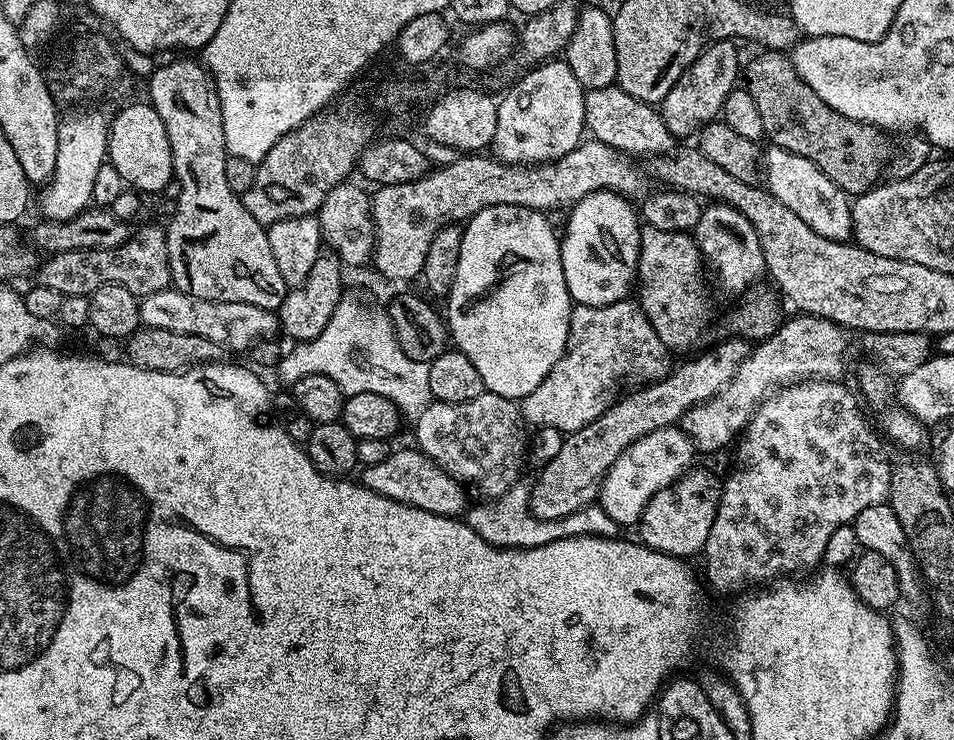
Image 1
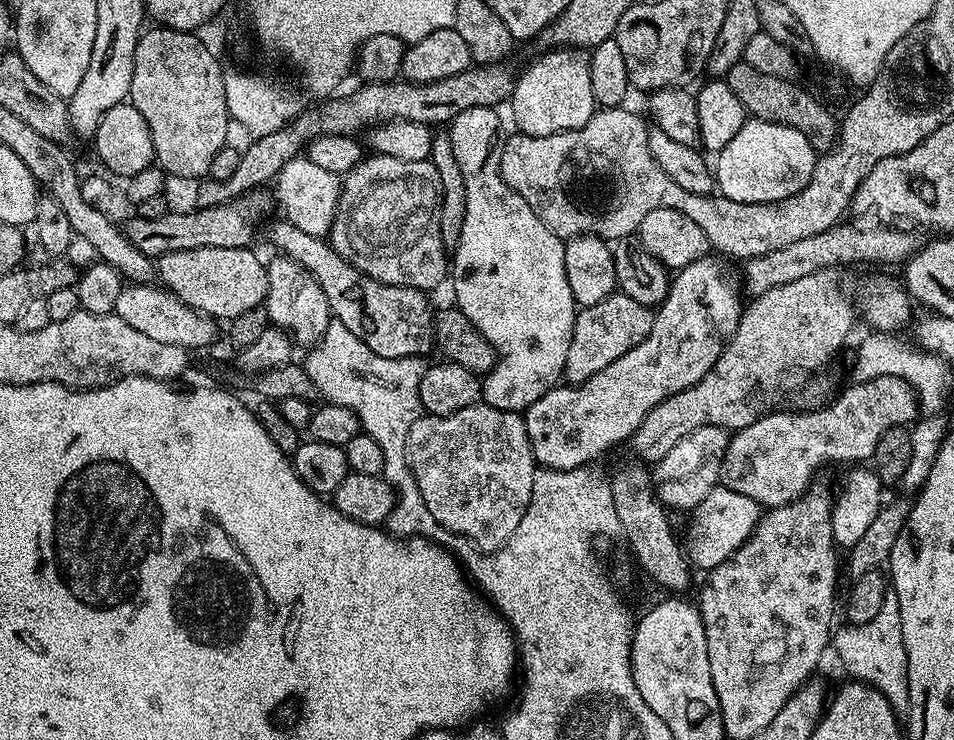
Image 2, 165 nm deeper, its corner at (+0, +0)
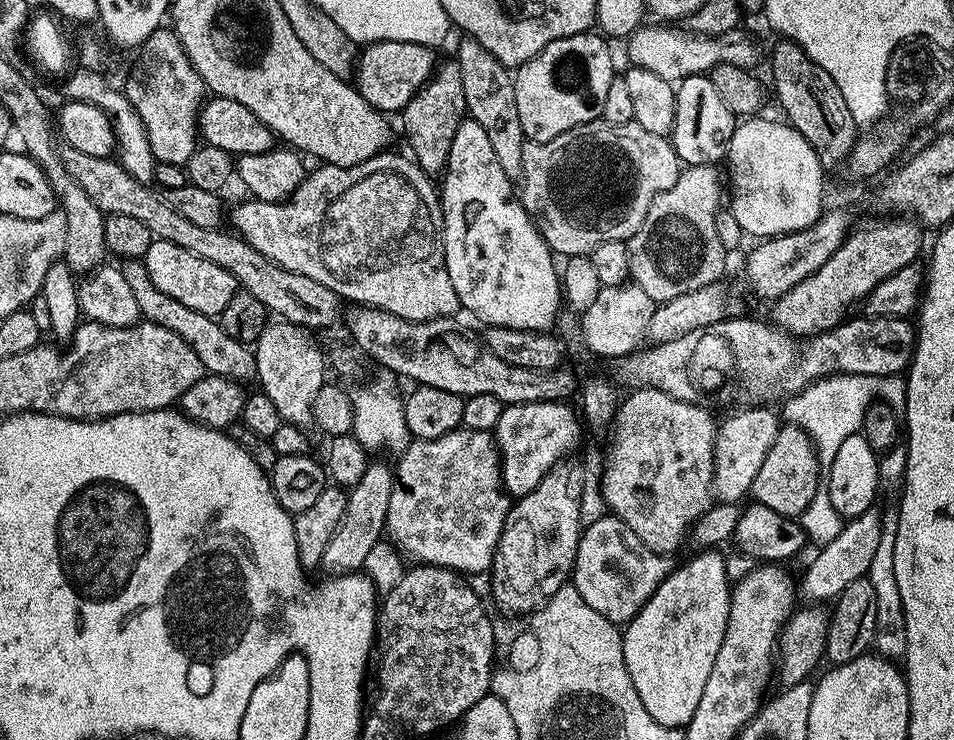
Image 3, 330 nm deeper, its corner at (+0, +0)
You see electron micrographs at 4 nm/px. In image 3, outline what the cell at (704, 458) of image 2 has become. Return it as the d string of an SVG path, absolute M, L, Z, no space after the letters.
M768 406L746 408L733 411L729 420L719 421L712 475L712 486L717 501L740 500L751 493L754 478L762 467L766 454L770 454L770 446L774 446L774 438L778 438L782 427L781 417L777 413L776 417L772 411Z

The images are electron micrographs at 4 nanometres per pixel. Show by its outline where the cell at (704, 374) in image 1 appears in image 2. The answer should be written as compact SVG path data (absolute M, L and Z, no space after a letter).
M847 267L823 268L814 274L806 274L806 278L798 278L798 282L786 282L786 286L774 286L774 290L766 290L766 294L753 296L743 305L740 321L734 334L728 339L718 362L702 374L694 386L666 398L666 402L658 402L654 410L650 410L643 418L641 425L630 437L631 454L637 461L648 466L655 466L686 434L698 430L702 426L718 426L735 430L750 426L758 417L765 415L773 407L772 404L780 396L780 391L799 374L800 371L816 372L840 346L847 342L852 332L852 323L858 320L857 299L858 284L852 281Z

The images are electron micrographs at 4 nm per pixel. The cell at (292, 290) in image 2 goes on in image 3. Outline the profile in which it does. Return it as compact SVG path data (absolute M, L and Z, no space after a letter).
M272 322L264 333L256 339L254 351L256 354L255 379L260 380L259 391L265 392L278 406L281 421L307 429L312 424L312 403L314 394L322 390L326 382L326 352L312 341L313 333L299 324L287 322Z

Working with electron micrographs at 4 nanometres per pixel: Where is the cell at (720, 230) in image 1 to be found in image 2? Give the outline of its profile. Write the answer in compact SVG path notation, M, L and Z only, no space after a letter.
M709 254L679 269L671 277L668 297L655 309L650 334L642 338L634 350L626 350L622 358L614 358L610 366L602 366L602 370L598 370L598 374L586 382L551 388L525 409L523 418L526 430L534 459L541 467L568 471L589 465L592 459L614 444L627 441L641 425L643 418L646 418L646 414L658 406L658 402L666 402L666 398L694 386L694 382L698 382L702 374L714 366L714 362L718 362L728 339L738 326L742 311L742 292L737 277L735 280L723 263L723 259Z

